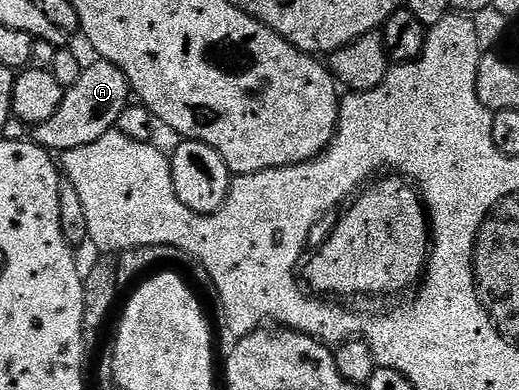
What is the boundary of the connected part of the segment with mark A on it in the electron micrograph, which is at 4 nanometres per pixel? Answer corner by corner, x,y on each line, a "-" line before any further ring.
95,60
92,66
88,65
84,69
77,84
64,89
63,99
57,112
53,112
49,120
40,122
34,127
33,140
48,152
62,152
81,148
85,144
93,144
93,140
101,140
101,136
116,129
121,112
129,105
132,98
127,77
113,64

